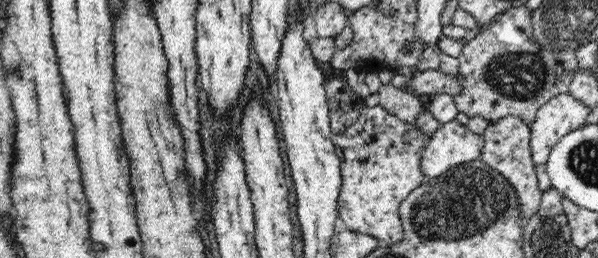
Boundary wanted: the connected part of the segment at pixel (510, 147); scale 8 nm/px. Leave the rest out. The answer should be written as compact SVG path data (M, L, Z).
M505 116L500 120L489 122L483 132L484 148L481 160L488 167L500 172L504 179L514 187L515 194L520 203L520 215L523 221L530 219L541 206L542 193L538 188L534 161L532 161L532 146L530 146L531 130L528 124L520 117Z

